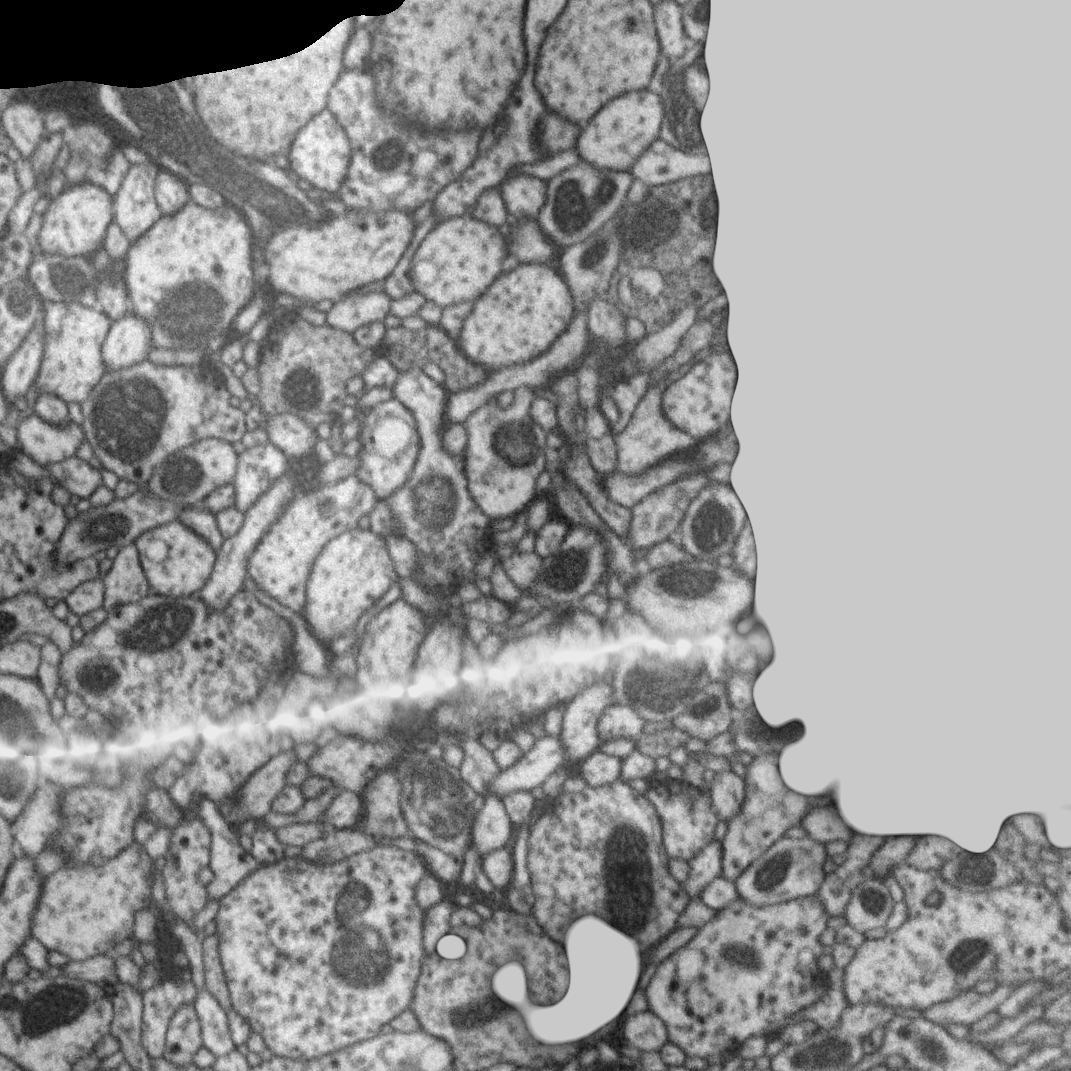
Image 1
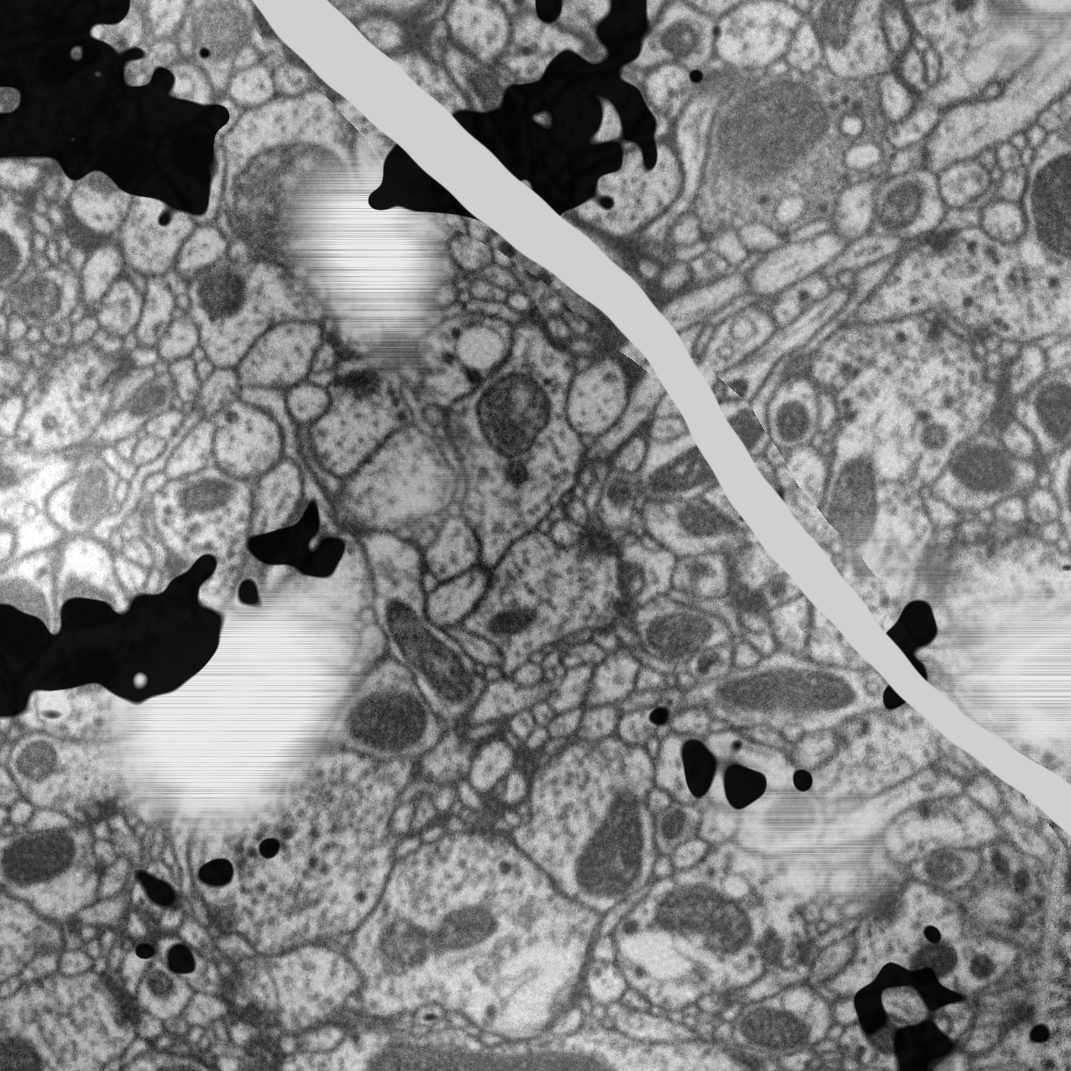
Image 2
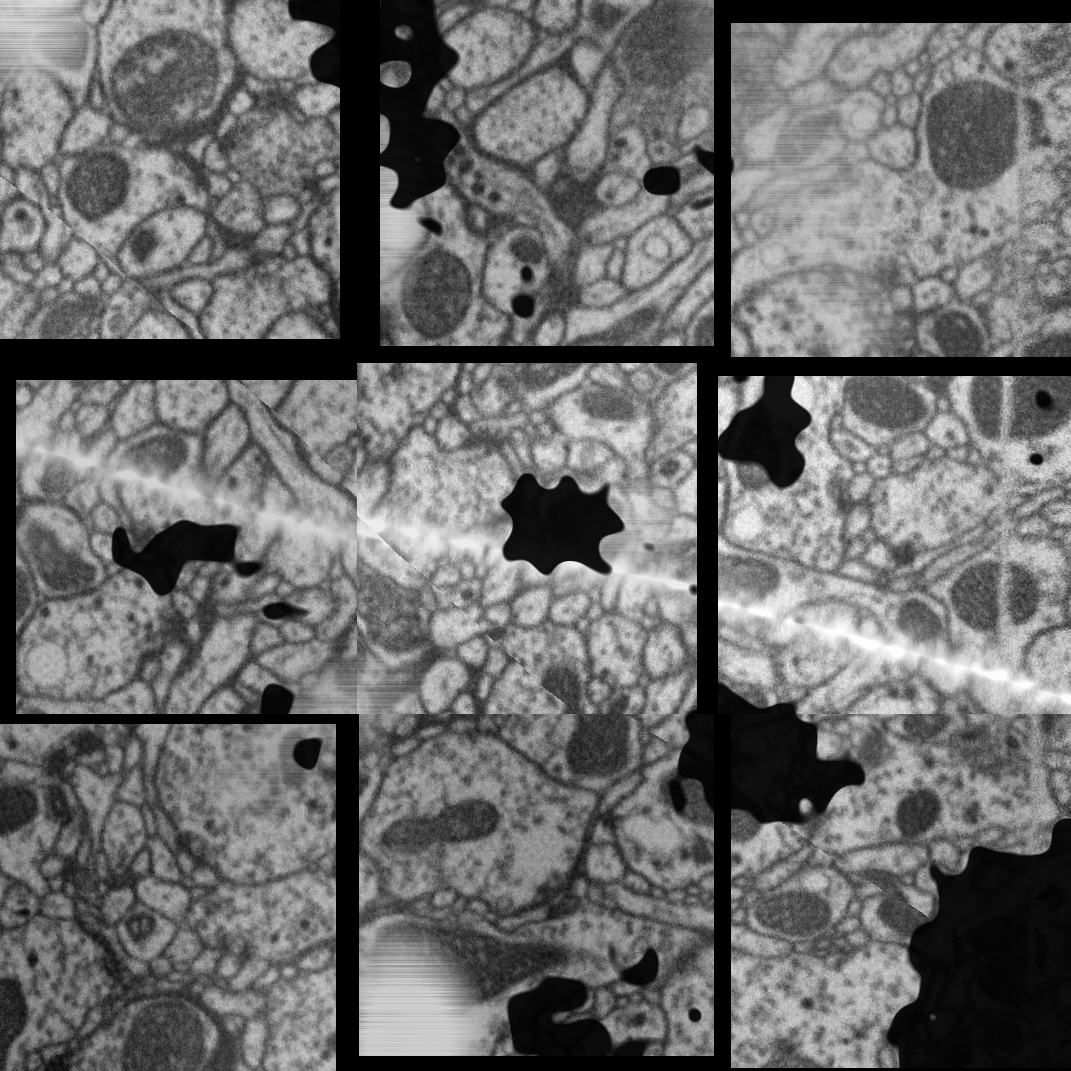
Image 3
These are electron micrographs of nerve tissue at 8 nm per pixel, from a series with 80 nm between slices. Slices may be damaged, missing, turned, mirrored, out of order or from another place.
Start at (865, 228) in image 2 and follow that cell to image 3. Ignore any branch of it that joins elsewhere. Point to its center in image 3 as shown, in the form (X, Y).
(759, 142)

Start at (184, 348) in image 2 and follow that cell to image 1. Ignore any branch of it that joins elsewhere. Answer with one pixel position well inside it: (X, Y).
(81, 480)

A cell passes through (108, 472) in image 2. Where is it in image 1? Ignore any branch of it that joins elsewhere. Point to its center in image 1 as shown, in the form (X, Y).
(21, 658)

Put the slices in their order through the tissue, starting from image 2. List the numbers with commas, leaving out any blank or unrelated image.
2, 3, 1

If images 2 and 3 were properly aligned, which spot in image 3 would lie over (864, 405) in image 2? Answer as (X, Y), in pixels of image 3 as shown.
(774, 351)

